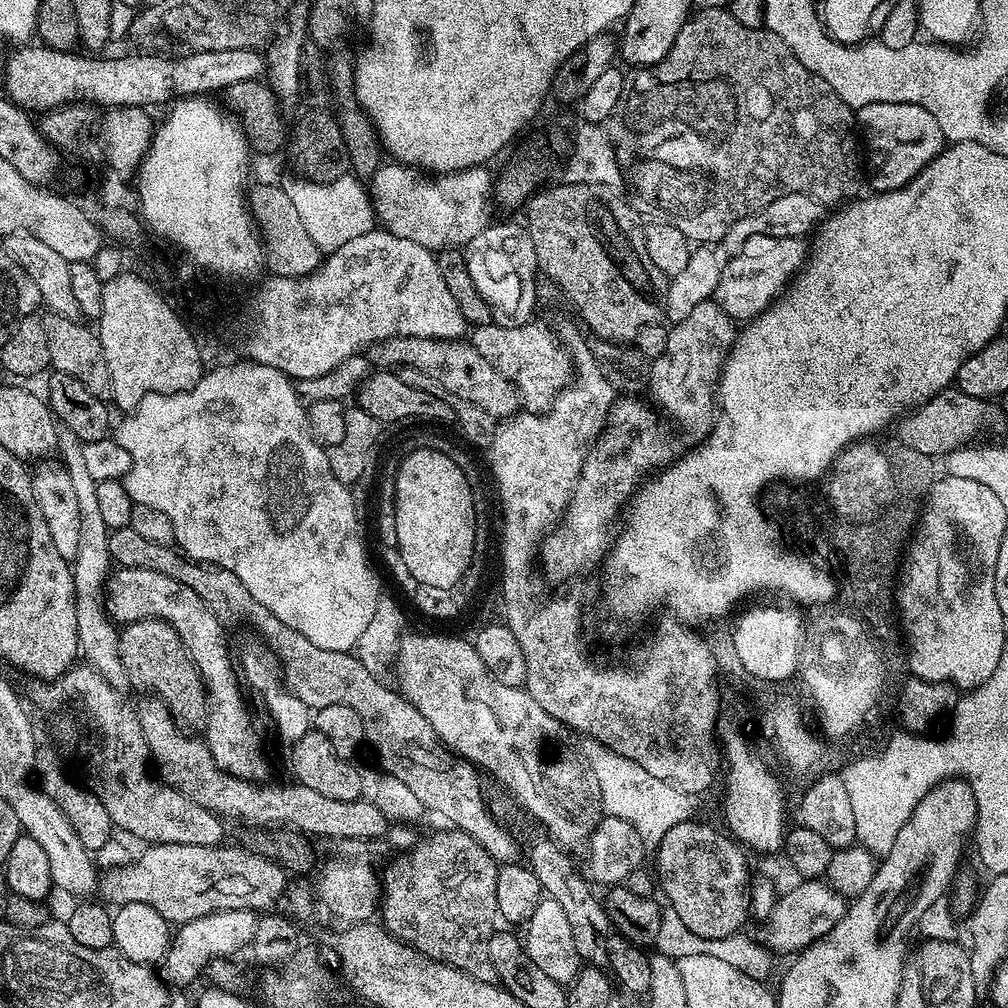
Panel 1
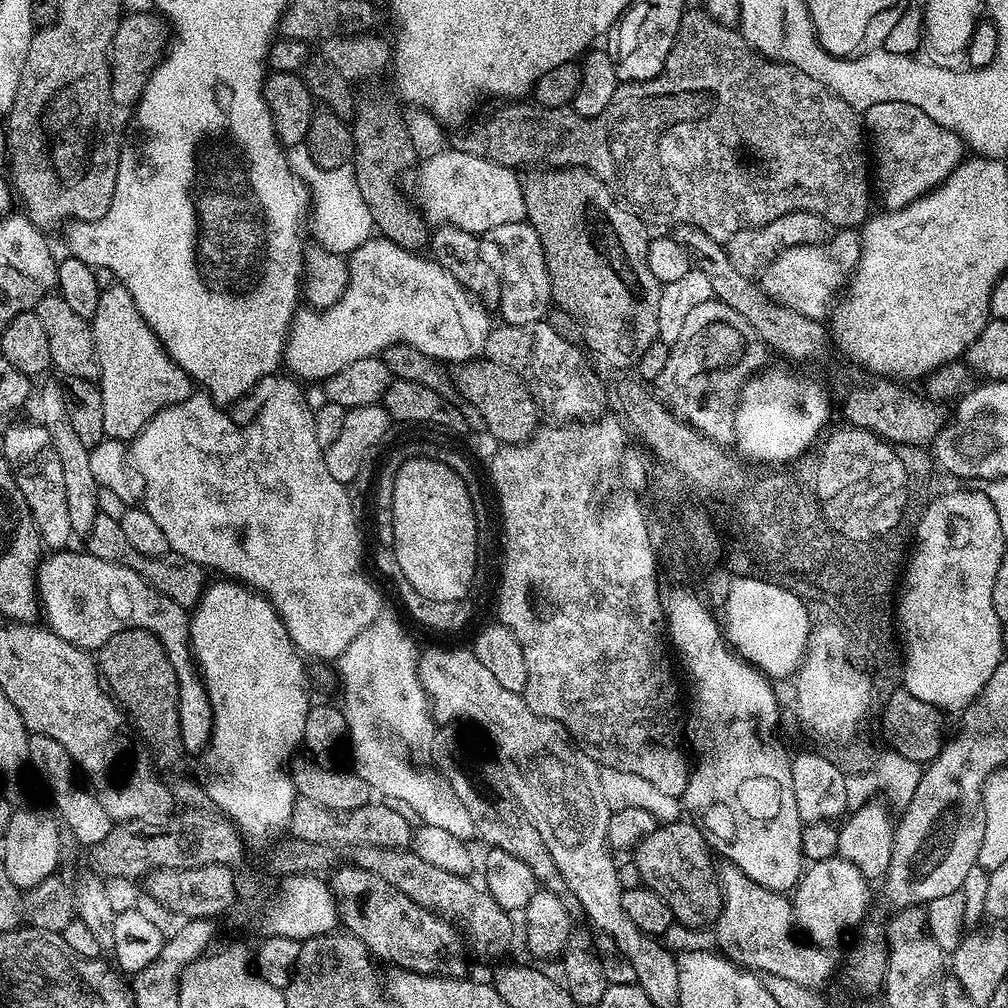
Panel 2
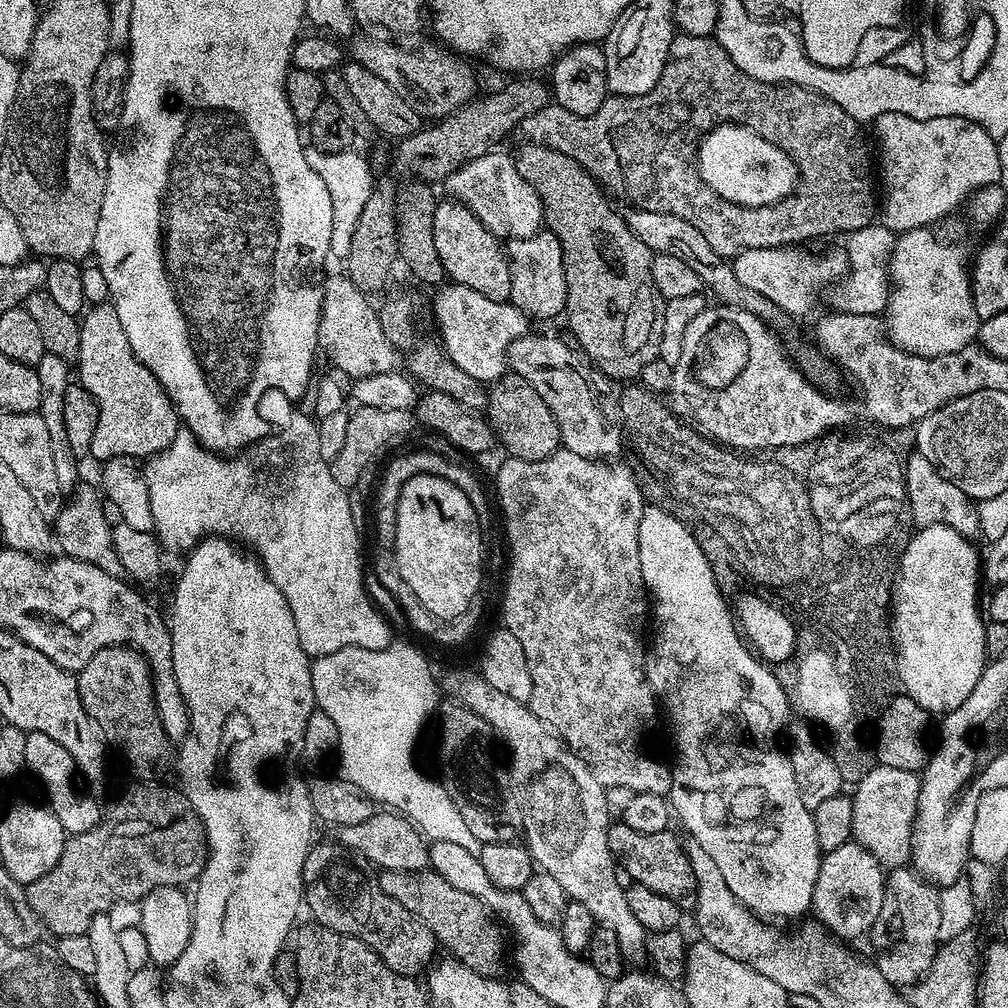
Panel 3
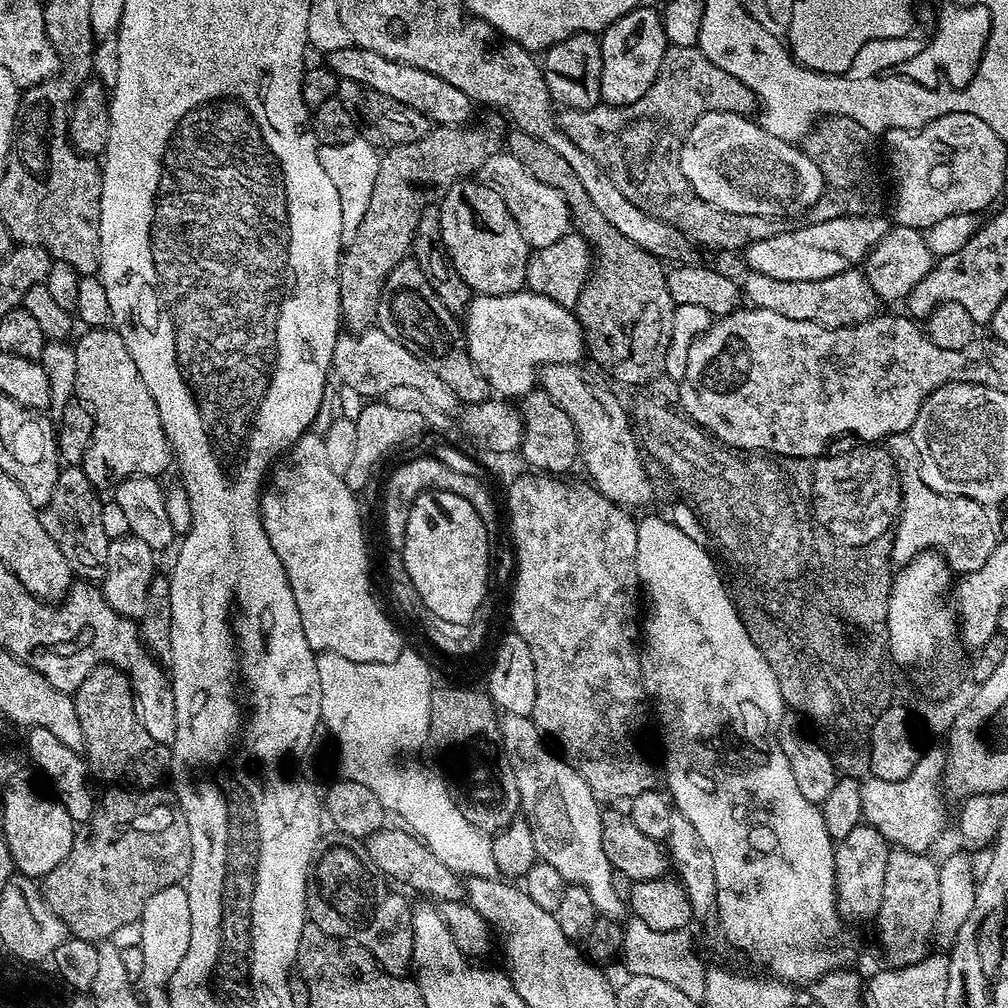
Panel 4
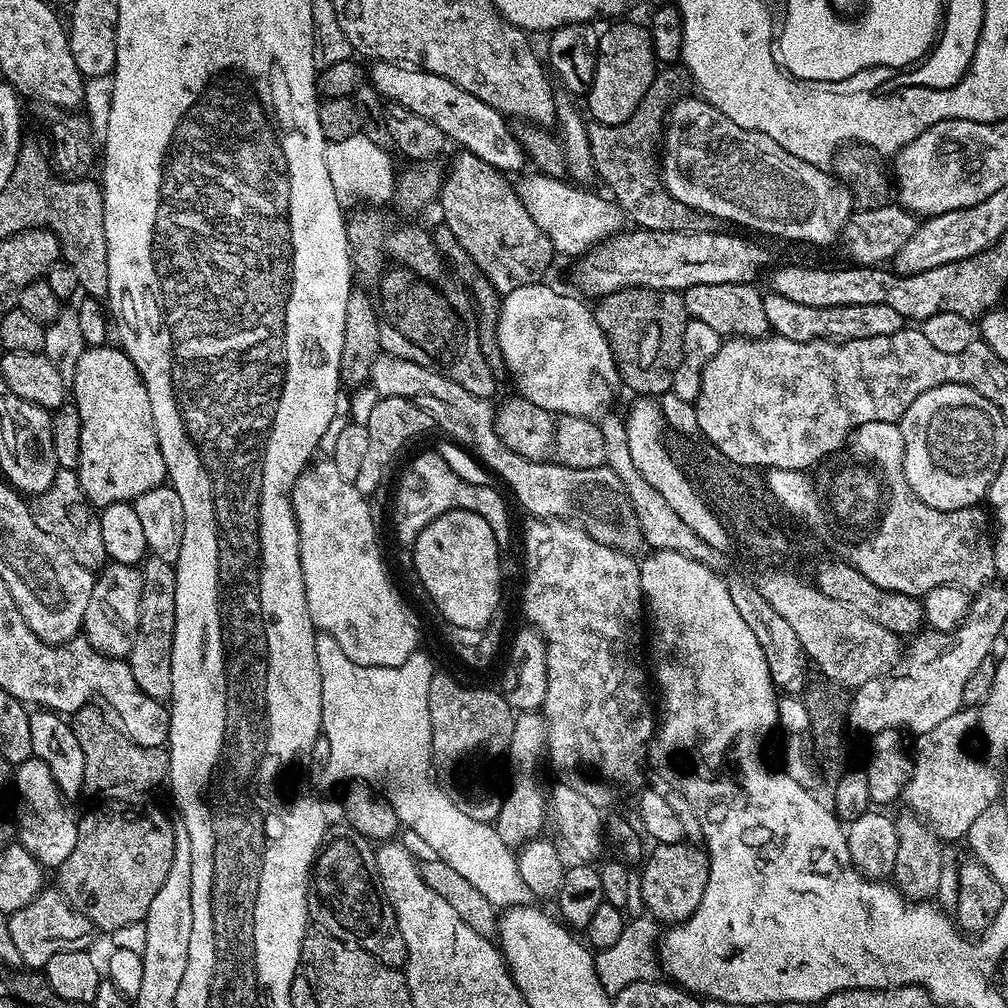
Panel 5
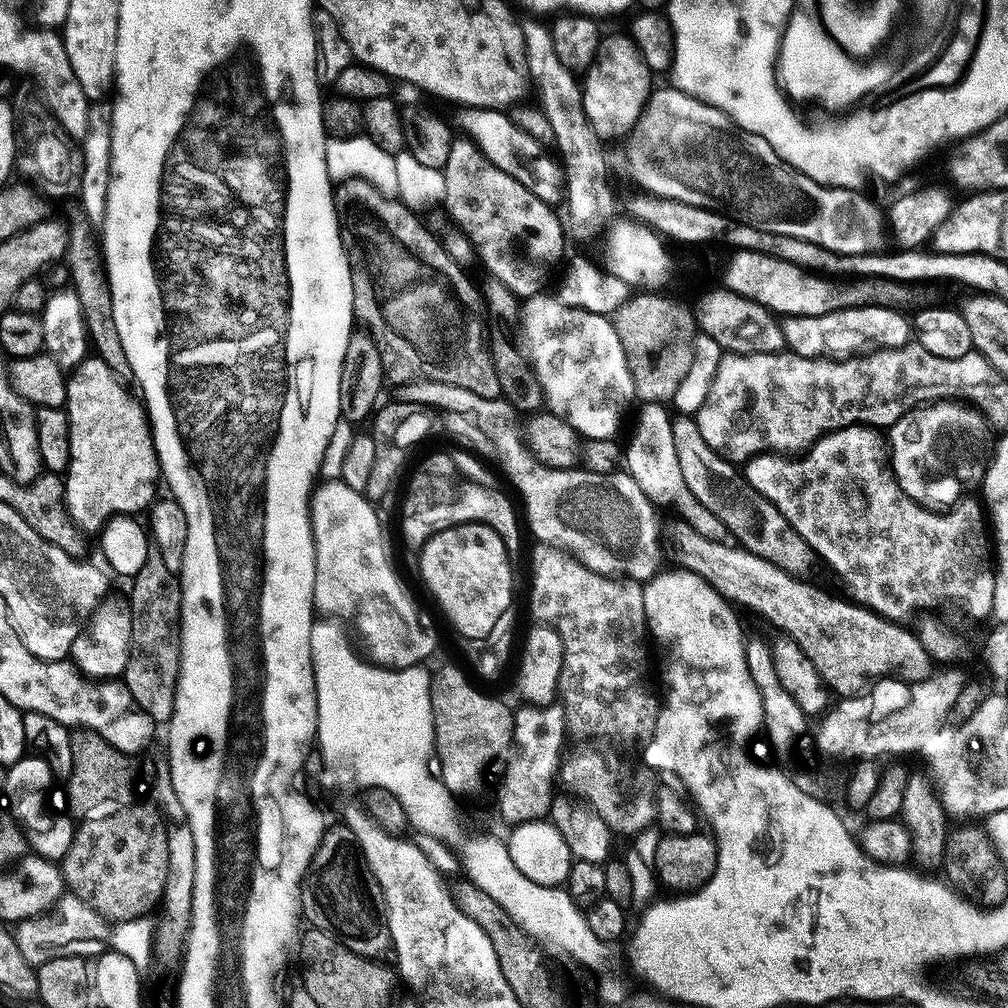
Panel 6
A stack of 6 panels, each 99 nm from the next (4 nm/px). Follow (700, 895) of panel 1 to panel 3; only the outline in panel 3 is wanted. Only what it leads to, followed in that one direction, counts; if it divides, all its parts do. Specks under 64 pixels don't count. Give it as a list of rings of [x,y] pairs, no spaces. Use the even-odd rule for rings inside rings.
[[[612,822],[608,826],[608,849],[613,861],[624,866],[632,883],[641,884],[666,898],[677,902],[691,897],[696,890],[696,879],[690,870],[688,853],[685,845],[674,834],[675,831],[658,834],[642,834],[638,830],[630,830],[623,822]]]

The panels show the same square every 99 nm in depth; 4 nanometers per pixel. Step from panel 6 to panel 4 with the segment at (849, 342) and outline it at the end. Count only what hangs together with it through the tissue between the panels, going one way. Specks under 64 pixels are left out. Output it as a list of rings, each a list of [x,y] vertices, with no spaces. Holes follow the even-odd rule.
[[[853,270],[843,272],[837,276],[831,276],[825,280],[814,282],[784,282],[778,278],[766,278],[766,274],[758,274],[754,271],[747,273],[748,277],[742,280],[742,296],[753,308],[765,308],[774,310],[774,314],[786,314],[786,318],[794,318],[802,322],[814,322],[825,324],[827,328],[844,328],[847,324],[861,324],[863,320],[871,320],[878,312],[878,301],[874,290],[868,285],[863,271]]]

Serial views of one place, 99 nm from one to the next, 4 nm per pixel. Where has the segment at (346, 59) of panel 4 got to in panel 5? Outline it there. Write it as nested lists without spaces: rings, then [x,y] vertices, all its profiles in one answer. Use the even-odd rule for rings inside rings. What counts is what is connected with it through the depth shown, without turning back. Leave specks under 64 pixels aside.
[[[377,60],[369,67],[366,72],[366,80],[377,92],[380,98],[385,101],[401,104],[406,110],[410,110],[414,114],[418,114],[418,118],[426,118],[426,122],[434,122],[434,126],[438,126],[438,130],[442,130],[442,134],[449,141],[452,140],[463,151],[474,154],[478,158],[482,158],[482,162],[490,162],[490,166],[494,166],[498,171],[505,174],[519,173],[520,167],[525,167],[526,157],[522,146],[518,146],[518,142],[514,138],[514,134],[508,129],[508,120],[498,110],[494,110],[490,106],[486,106],[486,102],[482,102],[482,98],[474,98],[474,94],[466,94],[466,90],[462,90],[462,86],[454,86],[454,82],[450,82],[450,78],[442,78],[438,74],[430,74],[422,68],[409,66],[407,64],[397,64],[395,60]]]

